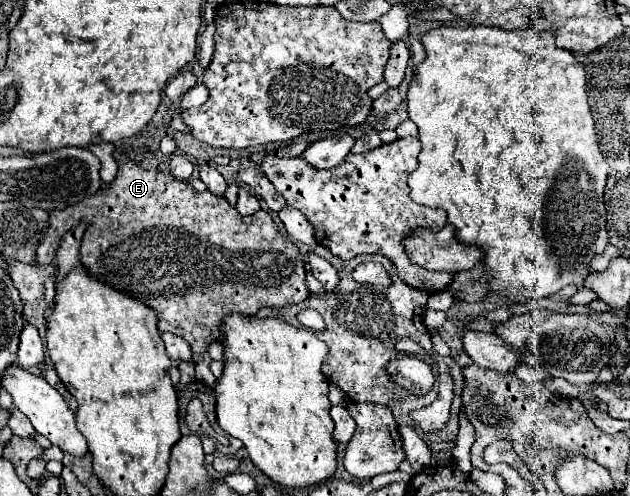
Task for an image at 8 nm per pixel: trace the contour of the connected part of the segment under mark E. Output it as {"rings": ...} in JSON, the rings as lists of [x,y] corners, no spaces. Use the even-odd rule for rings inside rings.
{"rings":[[[115,151],[115,161],[119,163],[119,171],[109,189],[67,209],[49,211],[49,231],[45,241],[37,247],[39,265],[51,265],[63,235],[79,221],[87,221],[89,227],[81,241],[81,263],[87,271],[95,279],[155,309],[159,331],[183,337],[193,353],[207,353],[209,345],[221,339],[223,321],[235,313],[251,317],[263,307],[279,309],[299,305],[309,297],[303,257],[297,245],[279,231],[275,219],[267,211],[261,209],[255,215],[243,217],[227,199],[219,199],[209,191],[199,193],[189,183],[175,181],[157,167],[141,167],[121,151]]]}

